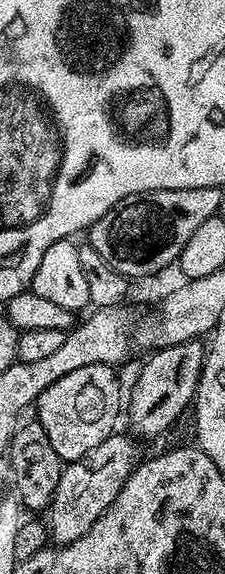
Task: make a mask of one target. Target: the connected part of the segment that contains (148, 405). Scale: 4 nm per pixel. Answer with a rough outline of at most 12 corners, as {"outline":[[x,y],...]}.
{"outline":[[158,348],[133,389],[138,437],[163,435],[194,403],[206,351]]}

